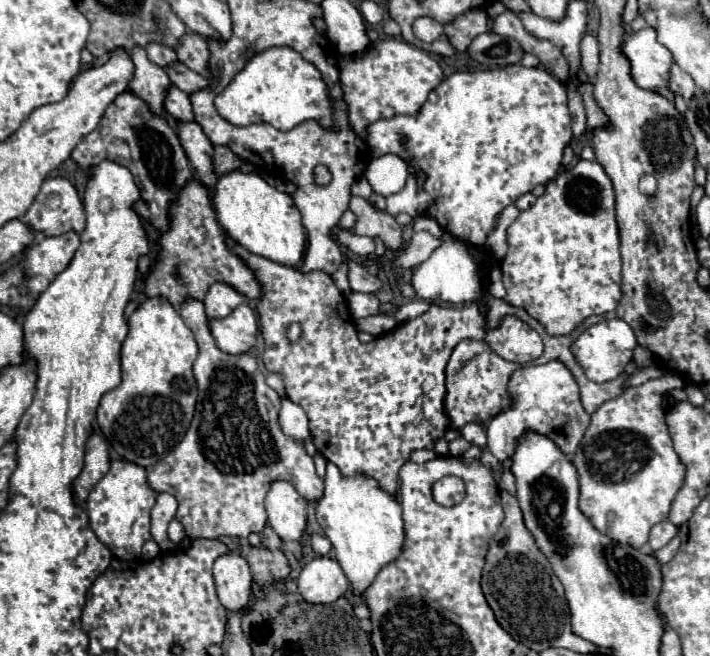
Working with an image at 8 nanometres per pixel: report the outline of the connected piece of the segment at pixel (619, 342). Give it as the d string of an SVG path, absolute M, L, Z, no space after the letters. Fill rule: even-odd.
M611 318L611 320L601 320L593 326L589 326L571 346L571 352L575 354L577 362L583 366L585 374L589 380L593 382L609 382L615 380L619 374L625 372L625 366L633 360L633 348L637 346L635 334L631 330L631 326L619 318Z

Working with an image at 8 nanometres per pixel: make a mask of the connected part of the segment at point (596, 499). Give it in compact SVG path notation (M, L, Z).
M665 374L657 380L649 380L643 386L627 388L621 396L607 400L591 414L591 424L579 442L577 452L571 462L579 472L579 510L591 520L591 524L611 536L619 544L631 544L633 548L641 548L647 544L649 530L667 520L671 502L677 490L683 486L685 466L679 462L679 456L673 450L673 442L665 424L663 410L663 394L671 388L681 388L683 380L673 374Z

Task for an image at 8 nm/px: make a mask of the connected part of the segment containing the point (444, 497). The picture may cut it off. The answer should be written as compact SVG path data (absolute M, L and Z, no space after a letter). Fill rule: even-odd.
M447 476L437 481L432 487L432 496L441 506L455 506L465 496L465 486L461 478Z

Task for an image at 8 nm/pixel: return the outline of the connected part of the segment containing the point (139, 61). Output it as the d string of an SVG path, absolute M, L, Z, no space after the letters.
M135 46L135 48L129 48L129 50L125 50L125 52L129 54L129 58L131 58L133 64L135 64L135 72L133 72L131 82L127 84L127 90L133 92L135 96L143 98L153 112L161 114L167 88L171 86L169 76L165 74L165 70L163 70L161 66L153 64L153 62L147 58L145 48Z

